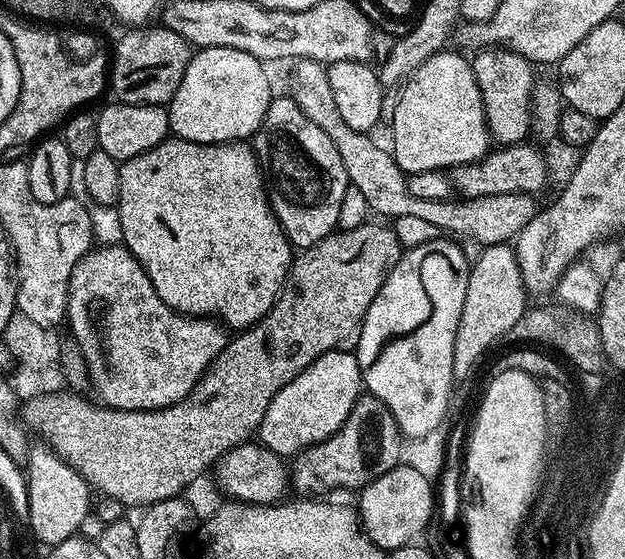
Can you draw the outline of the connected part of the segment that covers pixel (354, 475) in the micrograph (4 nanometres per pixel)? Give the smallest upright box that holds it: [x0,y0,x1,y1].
[290,393,402,493]

